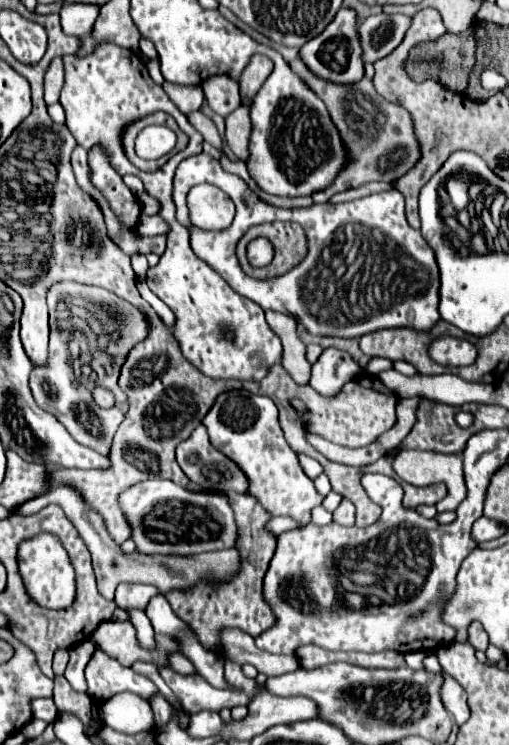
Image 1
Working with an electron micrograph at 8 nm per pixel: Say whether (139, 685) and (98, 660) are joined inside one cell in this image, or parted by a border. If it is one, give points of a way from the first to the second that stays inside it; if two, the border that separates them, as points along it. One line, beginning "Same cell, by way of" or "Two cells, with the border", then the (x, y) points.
Same cell, by way of (137, 687)

